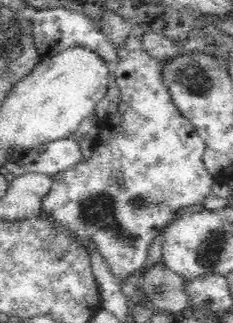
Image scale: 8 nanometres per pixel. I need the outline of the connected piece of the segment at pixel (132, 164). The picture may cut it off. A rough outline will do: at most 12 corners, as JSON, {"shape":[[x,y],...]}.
{"shape":[[118,50],[121,100],[43,210],[116,281],[216,182],[164,64]]}

